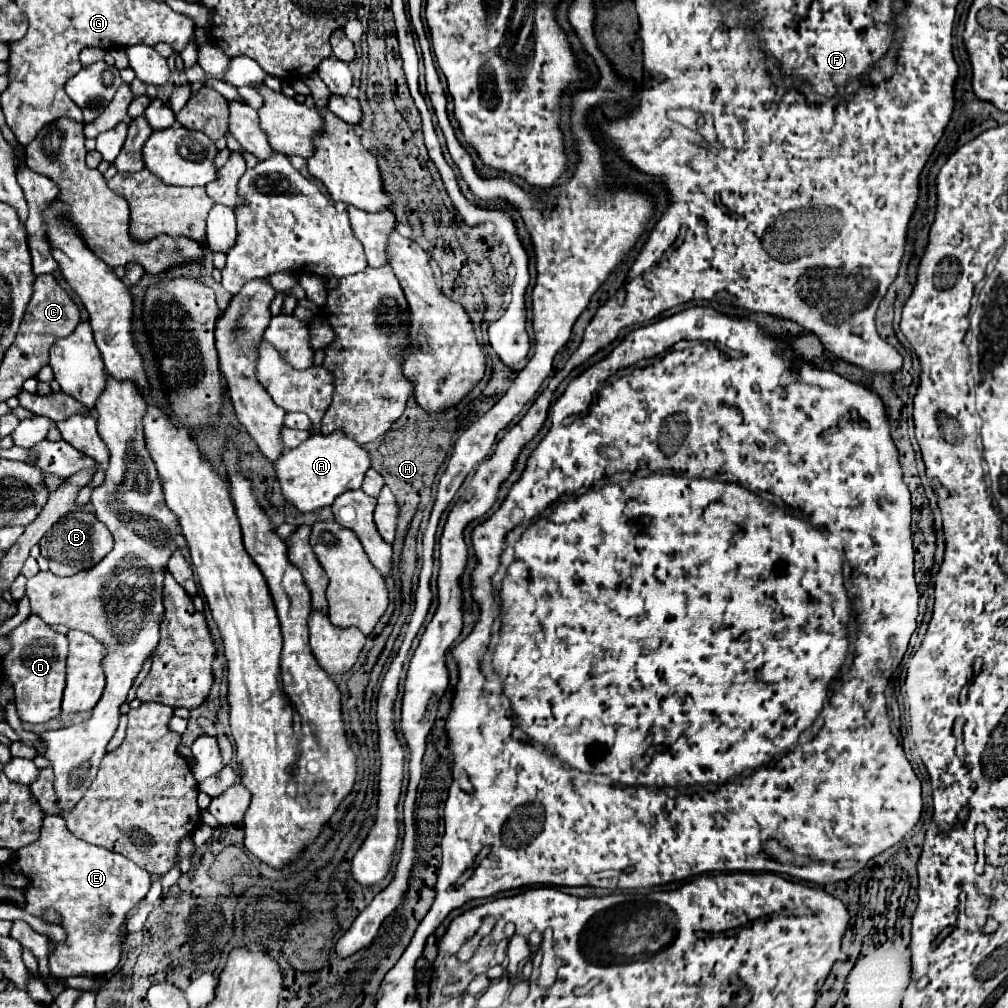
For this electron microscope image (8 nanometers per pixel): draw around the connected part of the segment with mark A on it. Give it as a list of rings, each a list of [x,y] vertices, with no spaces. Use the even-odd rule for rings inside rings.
[[[316,433],[300,447],[286,449],[274,467],[286,501],[290,501],[298,511],[308,513],[332,505],[338,495],[350,489],[360,489],[364,475],[370,469],[370,455],[358,441],[344,433]]]

